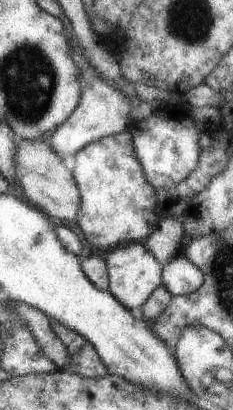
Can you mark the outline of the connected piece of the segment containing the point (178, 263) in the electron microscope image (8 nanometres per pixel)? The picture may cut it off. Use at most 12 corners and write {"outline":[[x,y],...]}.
{"outline":[[181,254],[164,265],[172,297],[202,286],[204,274]]}

